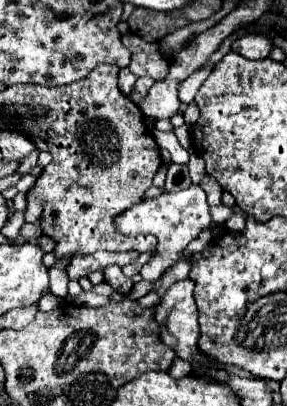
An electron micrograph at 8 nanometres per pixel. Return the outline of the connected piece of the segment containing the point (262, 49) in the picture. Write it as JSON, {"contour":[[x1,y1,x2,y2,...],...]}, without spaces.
{"contour":[[247,34,243,38,237,38,231,44,231,50,233,52,239,52,247,60,261,60,261,58,267,58,269,56,271,42,263,34]]}

